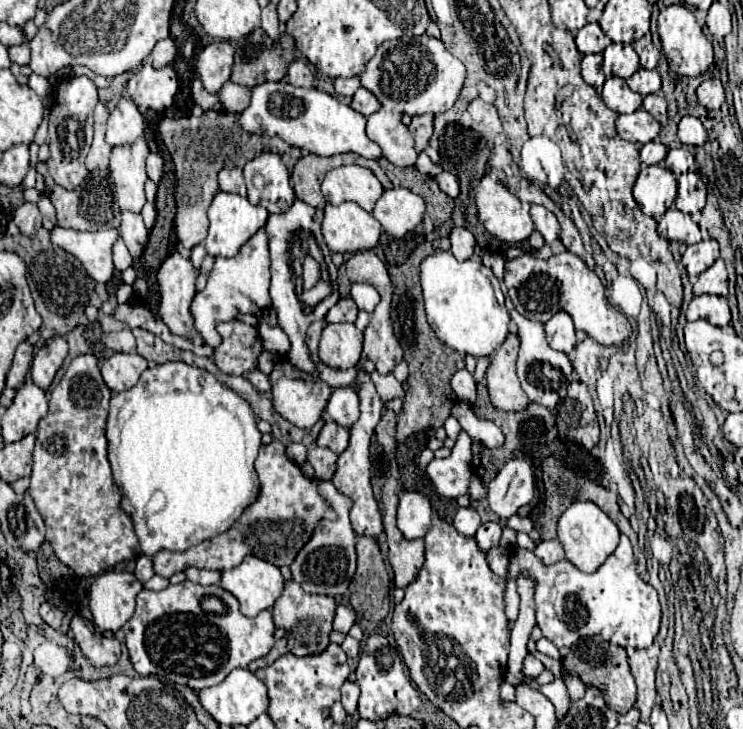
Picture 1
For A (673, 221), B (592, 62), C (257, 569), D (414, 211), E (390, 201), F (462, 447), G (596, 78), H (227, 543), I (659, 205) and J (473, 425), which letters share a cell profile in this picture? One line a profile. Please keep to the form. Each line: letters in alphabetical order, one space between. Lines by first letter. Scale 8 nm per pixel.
A
B G
C
D E
F
H
I
J

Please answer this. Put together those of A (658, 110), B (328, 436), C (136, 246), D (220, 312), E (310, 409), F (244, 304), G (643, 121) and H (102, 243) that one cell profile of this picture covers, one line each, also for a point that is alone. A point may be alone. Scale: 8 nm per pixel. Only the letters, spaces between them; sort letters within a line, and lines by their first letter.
A
B
C
D F
E
G
H

